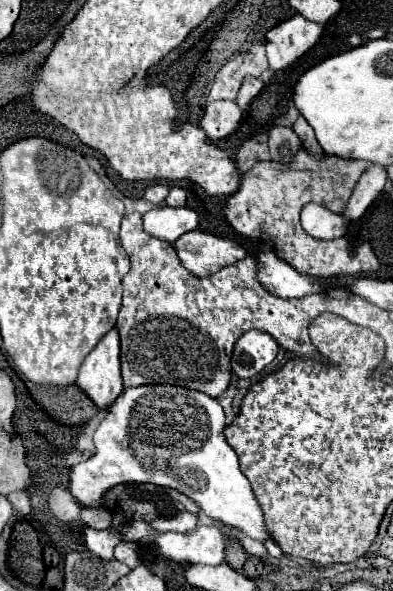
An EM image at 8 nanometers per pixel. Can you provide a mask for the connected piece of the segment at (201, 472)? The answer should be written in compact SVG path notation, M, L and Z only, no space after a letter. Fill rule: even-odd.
M139 385L135 389L125 389L123 395L119 397L119 401L115 401L111 405L111 409L107 411L107 417L101 421L99 429L95 431L93 435L93 441L95 441L95 455L89 459L89 461L83 461L79 465L75 465L71 469L71 475L69 475L69 493L73 495L73 499L81 505L91 505L91 507L101 507L101 495L103 491L107 491L109 487L115 487L119 483L153 483L153 485L159 485L159 487L171 487L171 489L177 489L181 491L183 495L191 497L211 519L227 525L227 527L239 527L241 531L245 531L249 537L257 539L257 541L265 541L267 539L267 529L265 529L265 523L263 523L263 511L251 491L251 485L247 481L247 477L241 473L239 469L239 459L235 455L235 451L229 447L229 443L223 439L223 429L225 429L225 413L221 409L221 405L217 403L217 399L205 395L205 393L199 393L199 391L193 391L193 389L187 389L187 387L179 387L179 385Z

